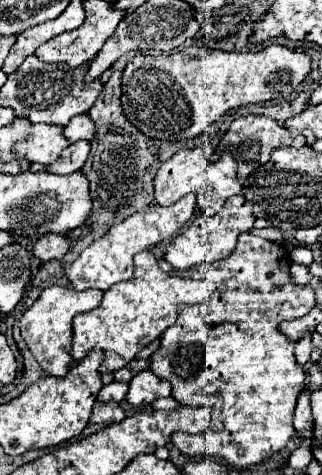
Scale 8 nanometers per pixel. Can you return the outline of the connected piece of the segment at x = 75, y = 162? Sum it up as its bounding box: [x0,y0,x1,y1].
[47,141,91,175]

